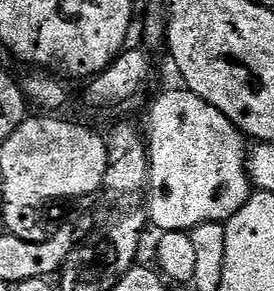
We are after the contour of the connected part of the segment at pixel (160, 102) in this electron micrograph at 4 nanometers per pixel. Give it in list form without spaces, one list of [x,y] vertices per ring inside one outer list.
[[[187,88],[180,90],[168,90],[165,94],[160,94],[152,102],[152,107],[148,110],[148,126],[146,125],[146,141],[148,143],[148,176],[150,179],[150,201],[147,203],[148,216],[153,227],[157,226],[157,231],[167,232],[169,230],[183,230],[190,232],[198,224],[210,224],[211,222],[227,223],[228,219],[234,217],[246,204],[246,200],[252,197],[254,187],[252,180],[248,176],[248,156],[249,147],[244,147],[246,143],[245,135],[240,133],[238,127],[226,117],[218,108],[214,108],[206,100],[202,100],[198,95],[192,93]]]

